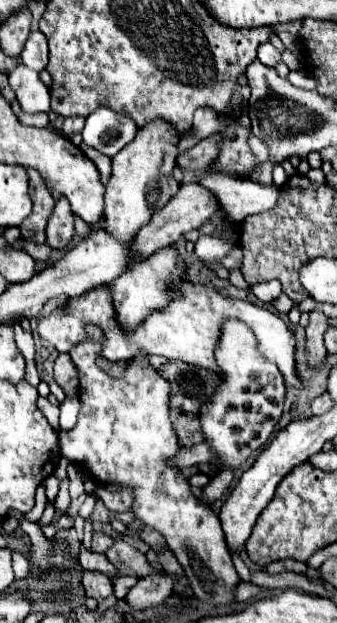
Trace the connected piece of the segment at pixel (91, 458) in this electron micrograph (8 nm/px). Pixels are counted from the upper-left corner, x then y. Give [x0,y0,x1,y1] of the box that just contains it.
[58,325,240,605]

